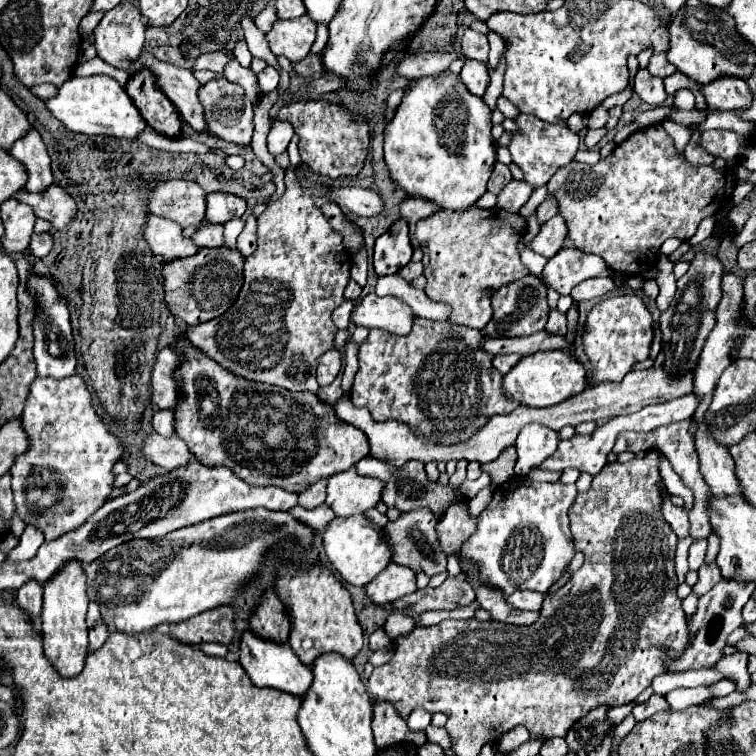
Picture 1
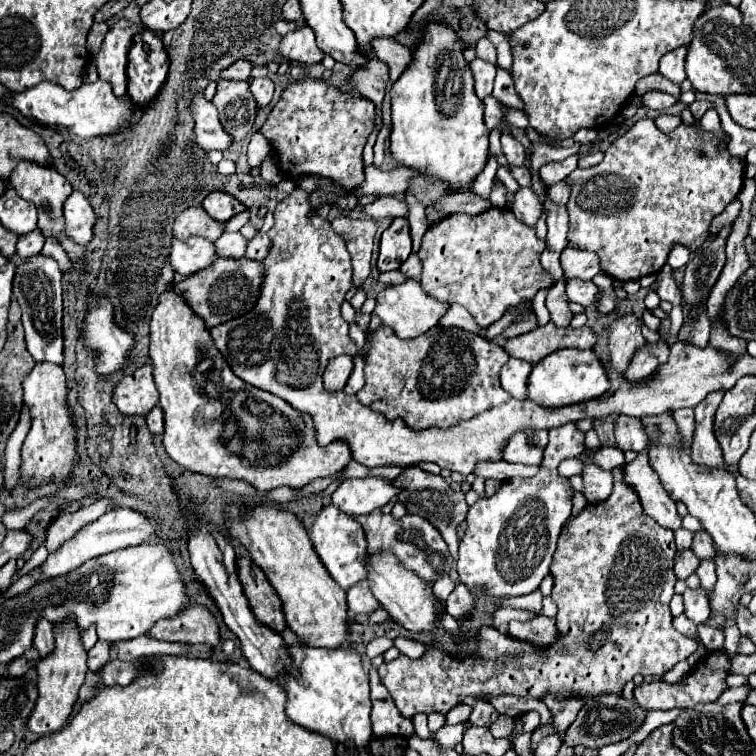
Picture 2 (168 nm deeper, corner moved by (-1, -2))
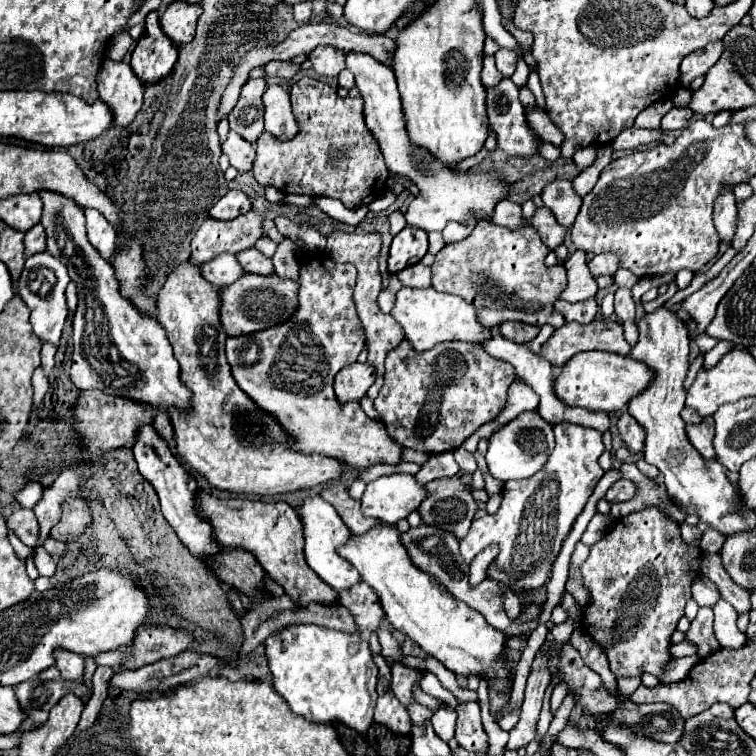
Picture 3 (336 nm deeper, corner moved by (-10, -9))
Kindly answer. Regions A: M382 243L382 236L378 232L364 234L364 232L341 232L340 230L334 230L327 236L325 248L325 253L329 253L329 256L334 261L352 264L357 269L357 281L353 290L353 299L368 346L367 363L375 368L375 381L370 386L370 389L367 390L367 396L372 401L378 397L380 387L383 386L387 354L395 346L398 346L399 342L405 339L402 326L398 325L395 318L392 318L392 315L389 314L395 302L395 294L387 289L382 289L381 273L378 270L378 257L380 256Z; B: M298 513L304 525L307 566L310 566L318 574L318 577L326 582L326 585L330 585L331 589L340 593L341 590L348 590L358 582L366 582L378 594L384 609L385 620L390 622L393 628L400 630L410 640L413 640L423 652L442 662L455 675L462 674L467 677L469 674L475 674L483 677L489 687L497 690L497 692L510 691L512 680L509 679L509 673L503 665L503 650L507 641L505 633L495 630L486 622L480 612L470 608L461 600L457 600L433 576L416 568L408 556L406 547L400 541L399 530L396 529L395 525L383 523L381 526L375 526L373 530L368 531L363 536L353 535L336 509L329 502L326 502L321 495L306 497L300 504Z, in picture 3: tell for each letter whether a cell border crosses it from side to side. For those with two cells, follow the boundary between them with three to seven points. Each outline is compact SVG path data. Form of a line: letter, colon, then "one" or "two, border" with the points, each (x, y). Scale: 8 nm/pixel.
A: two, border (382, 289), (377, 295), (376, 302), (383, 312), (388, 313)
B: two, border (353, 535), (338, 551), (357, 570), (362, 580)

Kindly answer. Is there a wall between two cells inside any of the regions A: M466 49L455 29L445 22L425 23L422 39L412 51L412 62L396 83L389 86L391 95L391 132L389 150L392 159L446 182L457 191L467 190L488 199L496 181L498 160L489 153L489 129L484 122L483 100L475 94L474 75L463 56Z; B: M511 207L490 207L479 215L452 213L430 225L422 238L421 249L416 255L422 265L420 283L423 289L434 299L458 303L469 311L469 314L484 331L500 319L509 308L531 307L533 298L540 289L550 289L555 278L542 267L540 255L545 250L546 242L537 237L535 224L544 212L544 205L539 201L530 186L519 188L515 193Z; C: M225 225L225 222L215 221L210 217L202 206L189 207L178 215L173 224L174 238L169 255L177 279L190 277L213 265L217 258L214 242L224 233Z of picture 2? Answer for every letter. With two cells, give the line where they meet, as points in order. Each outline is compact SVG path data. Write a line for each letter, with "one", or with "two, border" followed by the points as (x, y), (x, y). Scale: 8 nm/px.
A: two, border (490, 155), (480, 172), (468, 189)
B: two, border (511, 207), (512, 212), (519, 219), (533, 228)
C: two, border (174, 238), (186, 239), (189, 236), (195, 235), (202, 236), (213, 242)

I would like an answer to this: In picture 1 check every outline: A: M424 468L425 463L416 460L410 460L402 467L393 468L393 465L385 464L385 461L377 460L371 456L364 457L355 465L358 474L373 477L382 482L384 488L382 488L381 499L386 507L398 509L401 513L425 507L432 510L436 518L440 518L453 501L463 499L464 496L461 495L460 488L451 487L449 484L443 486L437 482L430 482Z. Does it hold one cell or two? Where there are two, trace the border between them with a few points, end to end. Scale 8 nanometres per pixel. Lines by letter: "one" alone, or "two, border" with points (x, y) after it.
A: one

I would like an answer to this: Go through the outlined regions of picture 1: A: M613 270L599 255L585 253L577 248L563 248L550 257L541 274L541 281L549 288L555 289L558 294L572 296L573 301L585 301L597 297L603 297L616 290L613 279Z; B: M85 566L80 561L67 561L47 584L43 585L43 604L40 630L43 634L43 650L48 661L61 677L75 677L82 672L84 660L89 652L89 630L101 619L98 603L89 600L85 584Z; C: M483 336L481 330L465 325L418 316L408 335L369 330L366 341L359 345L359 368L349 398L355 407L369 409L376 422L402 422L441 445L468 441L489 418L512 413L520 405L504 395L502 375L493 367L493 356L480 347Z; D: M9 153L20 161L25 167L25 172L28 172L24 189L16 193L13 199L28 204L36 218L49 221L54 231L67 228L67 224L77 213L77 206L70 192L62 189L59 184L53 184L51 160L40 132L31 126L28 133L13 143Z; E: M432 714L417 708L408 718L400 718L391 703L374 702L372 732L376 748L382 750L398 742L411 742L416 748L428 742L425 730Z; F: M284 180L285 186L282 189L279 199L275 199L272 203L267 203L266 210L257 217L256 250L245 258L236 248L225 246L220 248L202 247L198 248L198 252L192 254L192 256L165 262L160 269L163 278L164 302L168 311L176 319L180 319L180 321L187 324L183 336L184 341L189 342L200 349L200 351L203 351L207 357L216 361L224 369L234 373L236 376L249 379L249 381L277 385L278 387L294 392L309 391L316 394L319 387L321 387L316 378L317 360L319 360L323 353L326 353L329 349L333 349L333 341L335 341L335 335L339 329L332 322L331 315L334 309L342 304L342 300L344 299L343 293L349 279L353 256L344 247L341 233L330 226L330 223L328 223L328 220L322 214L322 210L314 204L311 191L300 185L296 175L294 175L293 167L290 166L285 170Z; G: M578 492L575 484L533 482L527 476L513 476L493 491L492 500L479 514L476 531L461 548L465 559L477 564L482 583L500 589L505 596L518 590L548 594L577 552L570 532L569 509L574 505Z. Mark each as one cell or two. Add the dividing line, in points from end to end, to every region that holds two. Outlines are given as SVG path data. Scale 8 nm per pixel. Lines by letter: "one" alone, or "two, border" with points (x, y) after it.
A: two, border (611, 276), (594, 276), (582, 280), (569, 293), (570, 295)
B: two, border (89, 600), (85, 614), (85, 626), (88, 630)
C: one
D: two, border (52, 184), (40, 192), (31, 192), (23, 189)
E: two, border (405, 718), (405, 723), (412, 730), (424, 731)
F: two, border (245, 258), (242, 265), (242, 284), (231, 305), (214, 318), (201, 323), (187, 325)
G: one

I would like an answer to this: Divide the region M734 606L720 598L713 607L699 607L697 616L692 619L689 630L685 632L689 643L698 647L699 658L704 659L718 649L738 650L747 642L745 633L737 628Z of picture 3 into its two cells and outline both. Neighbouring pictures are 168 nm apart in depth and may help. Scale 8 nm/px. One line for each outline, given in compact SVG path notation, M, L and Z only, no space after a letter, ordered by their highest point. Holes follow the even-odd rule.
M720 598L715 602L712 610L714 613L713 630L720 647L733 650L742 648L747 643L747 637L737 628L739 614L736 613L734 606L726 602L724 598Z
M699 607L697 616L692 619L689 630L685 632L689 643L698 647L699 658L704 659L713 654L720 645L713 630L714 613L712 607Z

